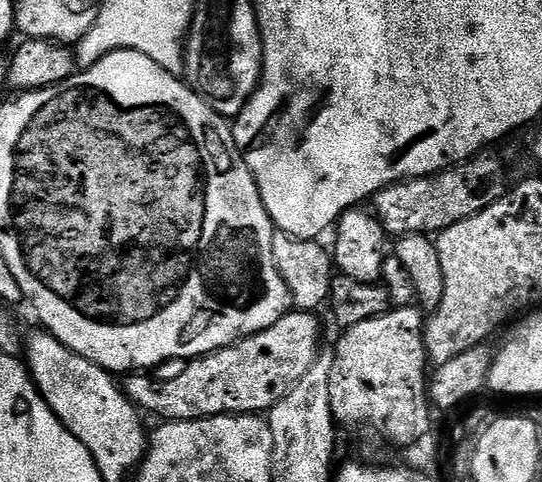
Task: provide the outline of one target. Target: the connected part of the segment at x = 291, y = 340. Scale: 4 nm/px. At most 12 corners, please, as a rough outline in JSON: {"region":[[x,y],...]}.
{"region":[[318,315],[186,361],[129,372],[123,393],[157,420],[268,412],[313,366]]}

